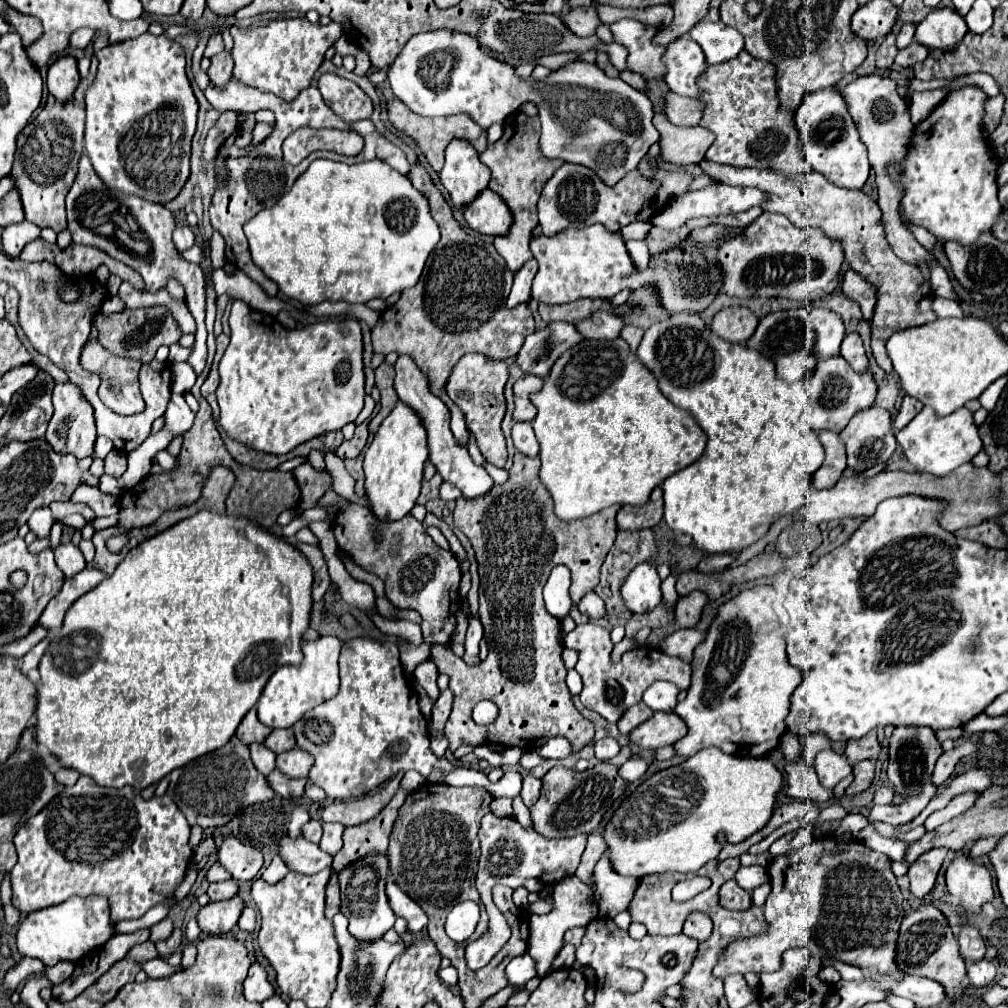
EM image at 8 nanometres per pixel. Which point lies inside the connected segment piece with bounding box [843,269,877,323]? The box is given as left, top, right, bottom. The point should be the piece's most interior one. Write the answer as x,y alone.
855,286

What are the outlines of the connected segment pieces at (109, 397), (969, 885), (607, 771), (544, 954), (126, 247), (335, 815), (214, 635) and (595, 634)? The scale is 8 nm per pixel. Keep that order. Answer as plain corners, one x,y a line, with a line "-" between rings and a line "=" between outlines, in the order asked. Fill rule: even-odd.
89,341
83,345
81,349
81,365
91,371
101,375
101,387
99,387
99,397
101,401
111,409
117,411
119,415
129,415
129,413
141,413
145,409
145,401
141,399
141,391
139,391
139,367
141,361
137,359
121,359
111,355
109,351
105,351
97,341
=
969,857
953,859
945,871
945,881
949,893
959,897
969,913
979,913
981,905
993,899
989,869
=
599,763
583,773
555,765
543,777
541,797
531,807
535,831
543,837
573,837
577,833
591,833
597,829
605,811
625,793
625,787
627,783
617,775
617,767
611,763
=
575,875
563,878
553,887
553,911
547,915
531,915
531,927
529,927
529,947
527,953
537,961
537,973
547,975
551,973
551,963
557,957
561,945
563,945
563,933
573,927
585,927
598,914
598,904
591,895
589,887
578,885
=
83,153
79,161
79,173
77,179
67,195
67,223
69,231
73,235
75,243
85,243
91,247
97,247
105,251
109,257
133,267
141,273
145,287
149,291
157,291
167,285
169,277
177,277
187,293
187,307
191,315
197,321
197,333
195,333
195,347
189,357
189,365
195,369
197,375
205,369
207,361
207,330
205,326
205,303
203,303
203,291
205,281
201,267
195,263
187,263
179,257
171,233
175,229
173,213
165,209
163,205
145,201
135,195
111,191
105,187
105,183
97,177
89,157
=
405,771
397,773
385,785
381,785
377,789
377,793
369,793
369,795
365,795
361,799
353,799
353,801
339,801
339,803
327,805
321,813
321,823
341,823
345,827
355,827
355,825
361,825
361,823
373,819
397,793
403,775
405,775
=
199,511
191,519
183,519
167,531
143,541
127,553
111,577
103,579
95,589
73,603
65,613
61,629
51,633
51,643
39,663
41,687
37,689
35,709
37,743
45,745
59,759
61,767
75,769
79,775
91,777
101,787
121,789
131,785
135,791
159,783
173,769
179,769
193,759
223,747
235,735
235,729
245,713
257,703
267,679
275,673
275,669
281,665
301,663
301,635
309,627
311,585
313,569
305,557
281,537
267,533
255,521
243,517
219,517
211,511
=
593,623
577,625
565,637
565,647
575,649
579,653
579,661
575,665
575,671
581,675
581,681
583,681
583,691
579,697
581,703
587,709
599,713
609,723
615,723
627,707
639,703
645,689
651,683
655,683
657,679
671,681
679,689
687,689
691,685
691,665
677,659
677,657
669,657
665,653
659,653
659,649
655,649
655,647
631,649
631,651
623,653
623,657
615,663
611,659
613,643
609,639
607,629
593,625

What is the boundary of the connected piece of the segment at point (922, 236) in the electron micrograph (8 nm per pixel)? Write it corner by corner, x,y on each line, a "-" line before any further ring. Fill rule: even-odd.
907,224
909,230
914,234
915,239
925,247
929,252
932,253
936,238
929,233
925,228
919,227
913,224

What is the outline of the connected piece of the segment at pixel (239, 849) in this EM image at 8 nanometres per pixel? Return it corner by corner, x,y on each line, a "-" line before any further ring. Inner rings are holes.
227,837
219,847
219,863
235,881
251,881
263,865
263,853
251,845
243,845
235,837

